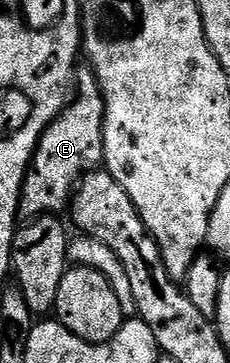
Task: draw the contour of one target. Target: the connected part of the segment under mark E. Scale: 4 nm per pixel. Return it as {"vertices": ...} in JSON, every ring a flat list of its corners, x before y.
{"vertices":[[90,67,78,69,77,83,67,107,41,134,39,144,31,155,31,165,23,179,19,198,19,220,36,220,44,214,59,214,70,205,71,197,84,172,103,164,103,119,105,102,99,79]]}

